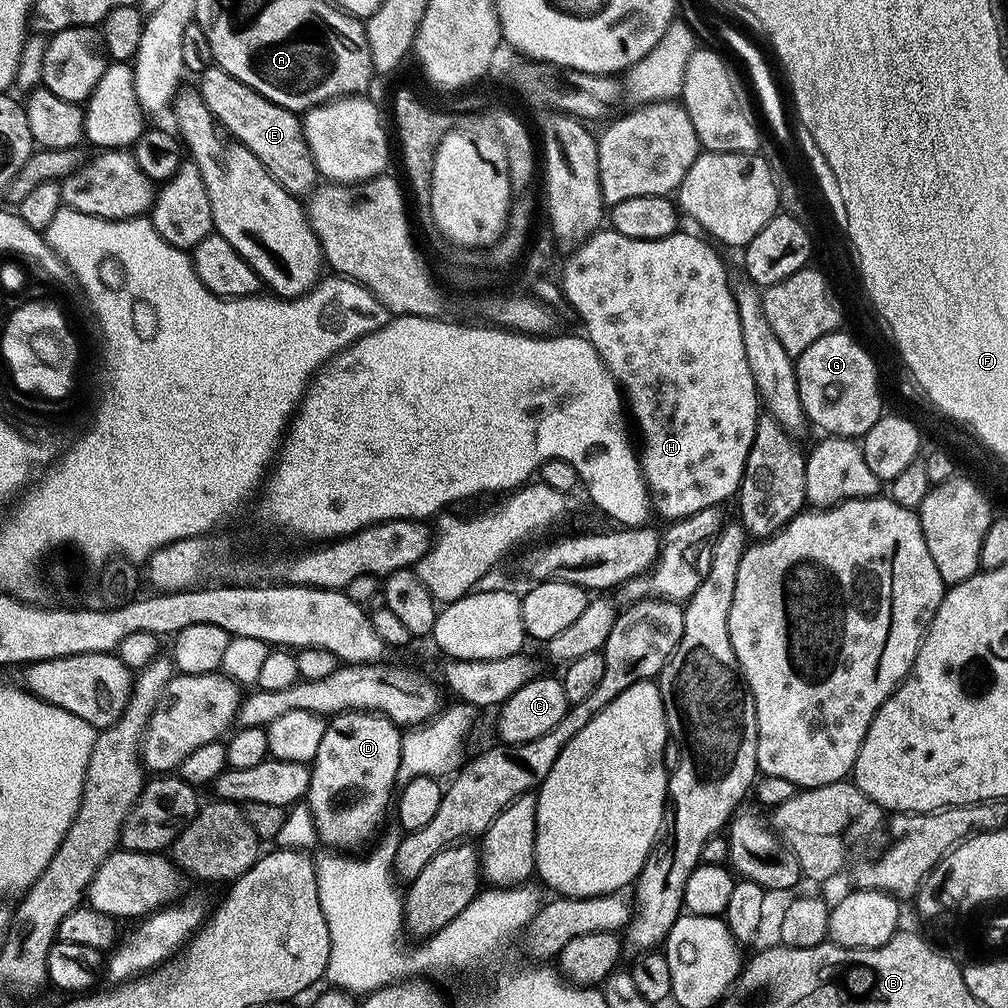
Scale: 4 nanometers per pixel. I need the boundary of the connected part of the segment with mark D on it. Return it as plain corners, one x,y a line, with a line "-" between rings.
338,712
327,721
322,742
318,742
318,754
310,764
310,786
306,797
306,807
321,845
332,850
360,850
356,848
371,845
377,839
376,831
383,826
384,815
387,812
389,815
398,784
401,735
401,729
383,712

